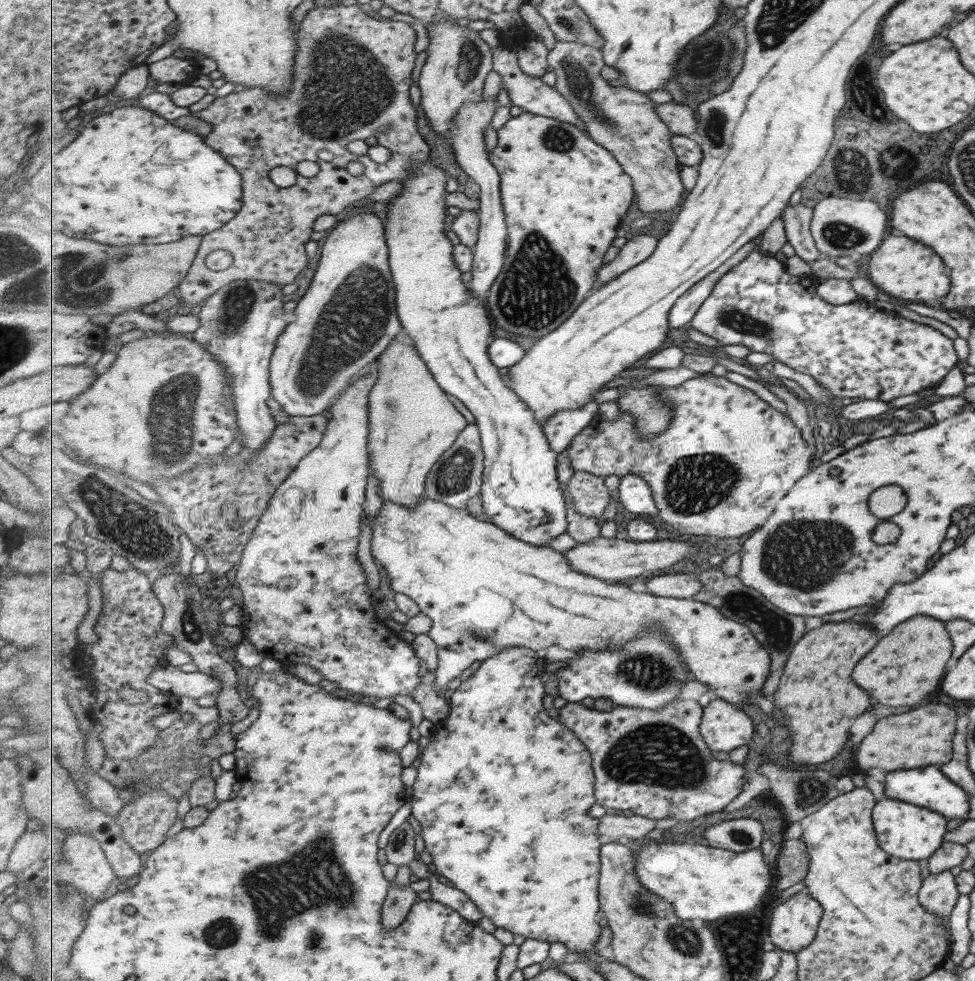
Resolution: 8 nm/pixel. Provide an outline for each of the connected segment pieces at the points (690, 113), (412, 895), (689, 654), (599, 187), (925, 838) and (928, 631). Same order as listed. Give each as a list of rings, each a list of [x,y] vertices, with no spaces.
[[[671,100],[667,103],[656,104],[656,111],[675,135],[687,137],[697,132],[698,119],[693,108]]]
[[[391,883],[388,899],[385,901],[382,912],[385,929],[395,929],[405,923],[418,900],[417,893],[410,887],[397,887]]]
[[[427,494],[419,501],[419,505],[417,505],[416,508],[401,507],[401,505],[391,503],[391,501],[384,501],[381,512],[378,514],[373,525],[371,553],[385,569],[390,579],[390,587],[392,590],[395,593],[402,592],[413,598],[419,605],[420,612],[426,614],[432,620],[432,626],[428,631],[428,635],[435,641],[435,644],[437,644],[439,648],[439,664],[436,669],[434,688],[441,693],[447,688],[446,686],[449,686],[449,682],[453,682],[455,678],[459,678],[459,676],[461,676],[467,668],[471,668],[475,662],[481,662],[482,664],[485,660],[503,652],[509,646],[527,647],[536,651],[557,644],[561,648],[571,650],[571,652],[577,654],[580,654],[583,648],[595,652],[603,652],[603,650],[617,650],[617,648],[622,648],[624,644],[632,642],[632,640],[635,640],[638,636],[642,636],[642,634],[644,634],[646,630],[650,630],[650,628],[662,628],[662,630],[666,632],[670,644],[678,648],[680,657],[686,664],[688,671],[691,672],[692,678],[707,685],[712,697],[729,701],[735,706],[747,704],[754,708],[752,698],[762,694],[765,683],[768,681],[769,674],[771,674],[772,671],[771,653],[765,648],[764,644],[761,644],[761,642],[757,640],[757,637],[753,634],[749,626],[727,618],[727,616],[712,604],[696,601],[695,599],[657,596],[656,594],[647,592],[633,592],[628,584],[610,582],[598,579],[589,574],[581,574],[581,572],[577,572],[577,570],[571,568],[571,564],[568,564],[567,557],[563,553],[553,550],[553,548],[549,546],[535,546],[524,540],[519,540],[491,521],[477,520],[473,515],[469,515],[469,513],[464,511],[463,508],[451,508],[449,505],[441,503],[441,501],[429,499]]]
[[[524,111],[520,115],[510,118],[498,130],[498,137],[499,142],[489,152],[489,155],[493,166],[500,172],[503,208],[510,235],[504,270],[500,274],[499,280],[496,280],[493,284],[493,292],[491,292],[491,296],[488,296],[486,304],[490,316],[494,319],[495,326],[508,332],[538,340],[557,330],[581,306],[587,296],[595,290],[598,278],[600,278],[600,270],[605,265],[606,254],[612,247],[613,240],[617,238],[617,228],[624,226],[625,216],[627,216],[627,212],[629,212],[629,208],[635,200],[636,192],[632,176],[624,171],[623,165],[617,160],[617,157],[609,149],[597,144],[597,141],[593,140],[583,129],[570,122],[563,122],[556,118]]]
[[[889,798],[876,801],[870,817],[880,849],[901,860],[923,862],[941,846],[946,833],[946,818],[938,812]]]
[[[913,616],[913,620],[897,624],[873,646],[873,652],[869,652],[869,656],[857,664],[853,680],[857,680],[857,684],[861,684],[861,688],[865,688],[865,692],[869,692],[869,696],[873,696],[879,704],[891,708],[915,706],[937,688],[949,654],[951,640],[943,624],[929,616]]]

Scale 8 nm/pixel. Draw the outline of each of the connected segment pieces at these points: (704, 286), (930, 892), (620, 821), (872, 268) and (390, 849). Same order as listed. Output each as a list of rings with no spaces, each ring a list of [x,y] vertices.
[[[755,242],[747,243],[727,263],[722,264],[715,272],[712,272],[711,275],[706,276],[695,286],[692,286],[689,291],[685,292],[676,306],[672,308],[672,312],[670,312],[670,327],[681,328],[681,326],[691,323],[701,305],[711,296],[720,280],[730,270],[734,270],[738,264],[741,264],[750,254],[753,254],[755,246],[757,246]]]
[[[944,870],[922,879],[917,891],[917,902],[921,909],[945,919],[945,925],[948,925],[949,913],[953,910],[958,895],[954,876]]]
[[[634,813],[631,817],[616,814],[605,814],[600,818],[600,834],[611,838],[631,838],[635,841],[644,841],[644,837],[657,826],[656,818],[641,816]]]
[[[887,236],[879,248],[866,258],[869,264],[861,268],[866,278],[876,288],[881,288],[895,298],[902,298],[905,302],[913,300],[913,303],[917,303],[943,298],[949,290],[949,278],[939,256],[935,256],[935,252],[927,246],[907,240],[905,236]]]
[[[405,821],[397,827],[389,837],[386,846],[388,862],[403,866],[411,864],[415,860],[415,830],[409,822]]]

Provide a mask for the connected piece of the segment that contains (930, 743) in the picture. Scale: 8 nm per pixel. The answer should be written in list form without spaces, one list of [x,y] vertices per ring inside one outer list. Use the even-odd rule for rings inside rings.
[[[927,704],[911,712],[885,716],[859,742],[859,748],[855,752],[855,762],[861,770],[875,768],[877,762],[877,768],[885,773],[945,764],[952,754],[951,738],[955,734],[955,718],[957,718],[955,712],[943,704]]]

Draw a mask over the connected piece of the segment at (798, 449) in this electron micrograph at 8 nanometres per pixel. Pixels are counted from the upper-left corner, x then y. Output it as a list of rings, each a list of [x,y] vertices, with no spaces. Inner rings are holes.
[[[711,375],[689,379],[677,387],[662,386],[657,398],[669,405],[674,414],[672,423],[663,433],[645,439],[630,412],[620,410],[613,421],[597,414],[585,431],[575,437],[567,452],[574,472],[591,472],[602,477],[616,474],[621,478],[629,473],[639,473],[653,486],[659,518],[681,535],[738,537],[743,540],[763,527],[792,488],[809,475],[811,448],[801,436],[801,430],[789,416],[761,400],[753,390]]]

